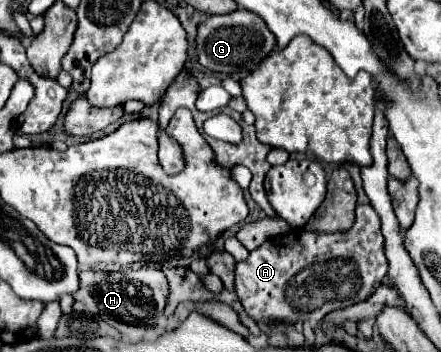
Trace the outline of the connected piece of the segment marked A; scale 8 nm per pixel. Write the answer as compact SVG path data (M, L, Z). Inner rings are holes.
M357 205L355 223L345 233L309 233L303 229L293 229L287 235L265 241L265 245L251 251L249 257L235 267L235 293L239 295L245 313L257 323L289 321L293 325L301 325L303 321L309 321L317 325L327 313L365 301L371 295L373 285L387 273L383 235L379 227L381 219L371 205Z

